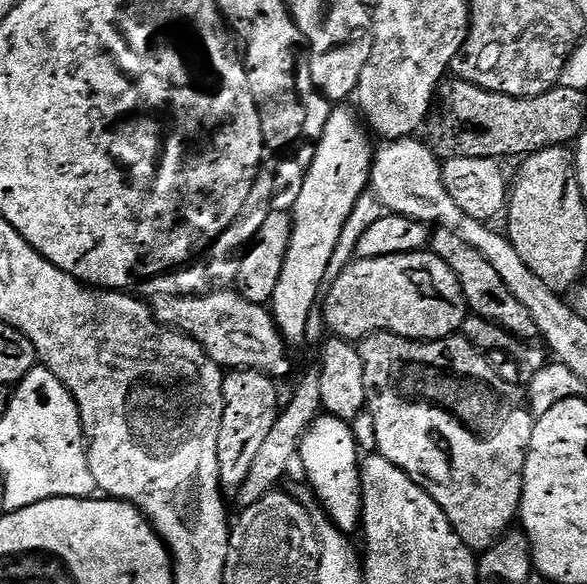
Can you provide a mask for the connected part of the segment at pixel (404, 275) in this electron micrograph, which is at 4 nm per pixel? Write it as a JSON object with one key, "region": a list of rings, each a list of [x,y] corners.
{"region":[[[432,251],[415,252],[415,253],[393,253],[383,257],[367,257],[362,256],[361,261],[353,261],[337,278],[328,286],[327,292],[323,297],[323,305],[325,301],[325,321],[329,324],[329,333],[334,337],[340,337],[342,341],[350,343],[360,342],[362,339],[375,333],[393,333],[397,337],[406,337],[409,341],[442,341],[444,337],[454,336],[460,330],[461,324],[464,323],[467,316],[467,306],[465,303],[465,292],[461,289],[459,279],[451,271],[451,267],[447,267],[447,263],[443,259],[439,259],[436,253]]]}

